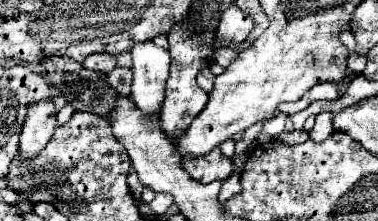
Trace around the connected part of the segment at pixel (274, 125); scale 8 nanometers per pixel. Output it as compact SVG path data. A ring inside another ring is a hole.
M279 113L274 118L264 122L261 133L272 134L272 137L281 134L284 131L286 119L286 115Z

